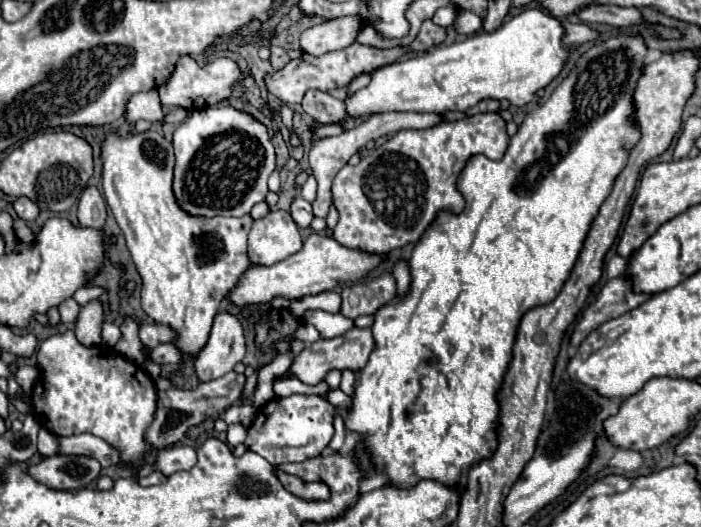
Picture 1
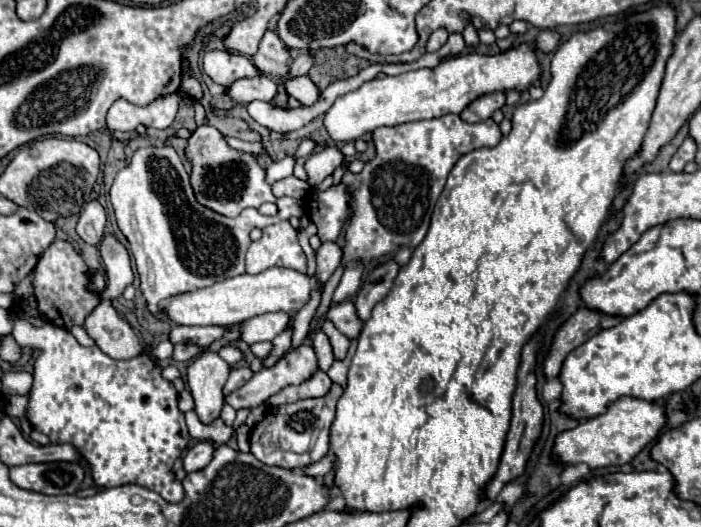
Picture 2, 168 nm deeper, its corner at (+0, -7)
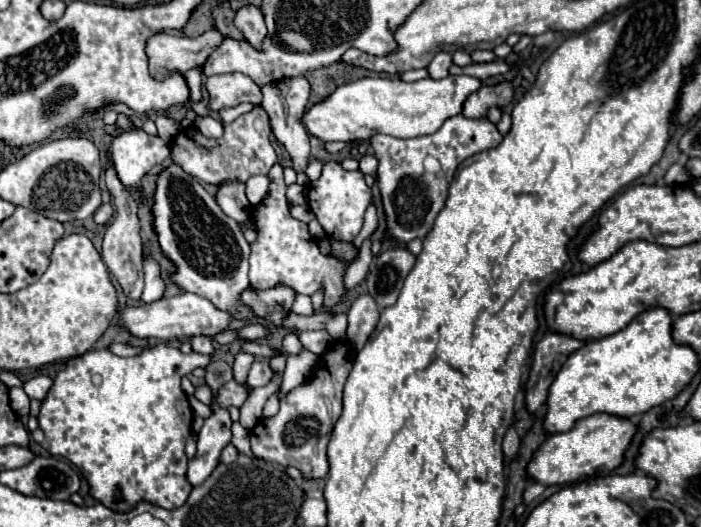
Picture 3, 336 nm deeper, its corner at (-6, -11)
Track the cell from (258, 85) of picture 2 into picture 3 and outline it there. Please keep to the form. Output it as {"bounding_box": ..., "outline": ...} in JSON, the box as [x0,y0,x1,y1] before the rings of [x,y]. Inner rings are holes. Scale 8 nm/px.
{"bounding_box":[206,72,262,112],"outline":[[[232,72],[232,74],[222,74],[222,76],[210,76],[206,80],[206,88],[210,94],[210,110],[218,112],[222,108],[232,108],[242,102],[252,102],[260,104],[262,102],[262,92],[260,86],[250,80],[250,76]]]}

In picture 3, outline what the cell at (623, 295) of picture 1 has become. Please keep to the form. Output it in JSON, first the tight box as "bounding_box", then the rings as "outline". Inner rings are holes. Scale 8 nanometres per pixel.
{"bounding_box":[526,332,586,412],"outline":[[[548,332],[536,344],[532,368],[526,382],[526,406],[530,412],[538,410],[546,402],[554,376],[560,372],[566,358],[574,350],[582,348],[582,344],[586,344],[586,340],[578,340],[560,332]]]}

